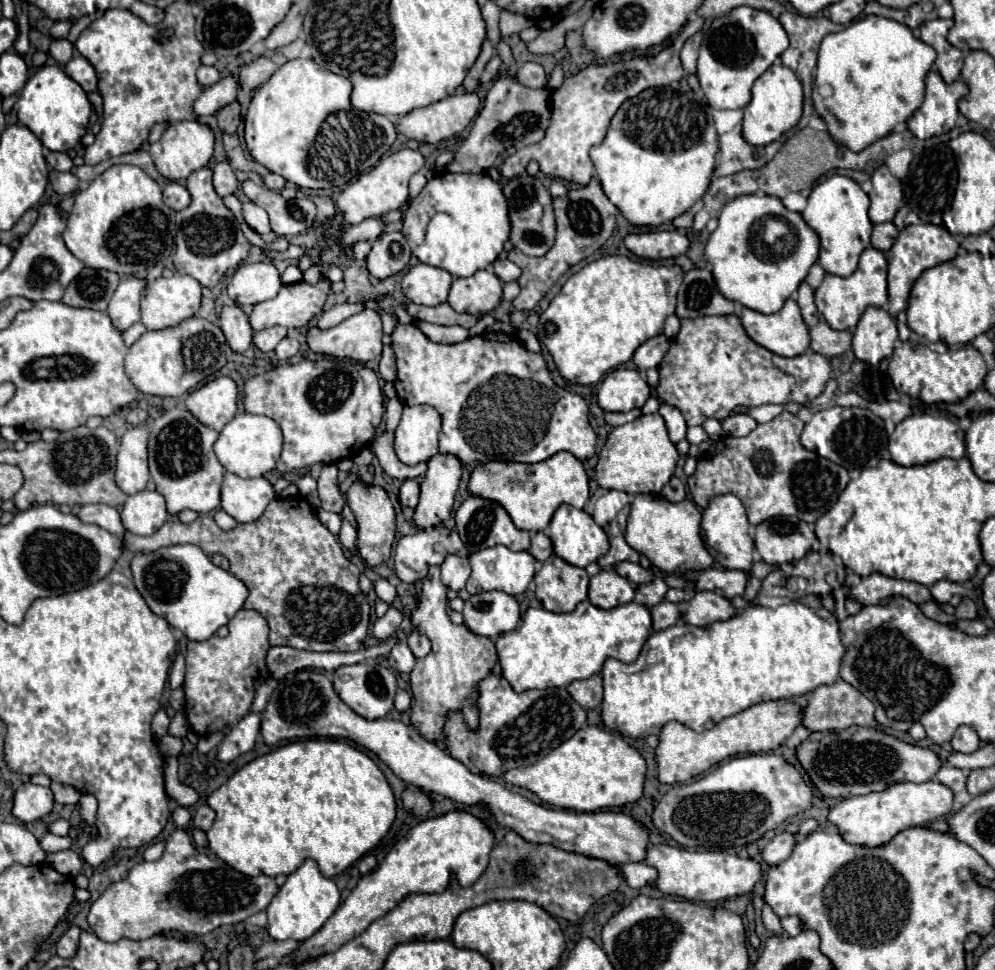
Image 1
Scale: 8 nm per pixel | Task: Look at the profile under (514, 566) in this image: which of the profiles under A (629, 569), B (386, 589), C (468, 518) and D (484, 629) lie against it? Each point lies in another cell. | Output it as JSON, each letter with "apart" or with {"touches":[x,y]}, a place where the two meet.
{"A":"apart","B":"apart","C":{"touches":[497,545]},"D":{"touches":[495,589]}}

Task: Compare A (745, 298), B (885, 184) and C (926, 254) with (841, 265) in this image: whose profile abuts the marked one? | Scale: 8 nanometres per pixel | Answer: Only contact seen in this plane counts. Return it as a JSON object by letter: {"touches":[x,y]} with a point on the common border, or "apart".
{"A":{"touches":[814,231]},"B":{"touches":[868,210]},"C":"apart"}

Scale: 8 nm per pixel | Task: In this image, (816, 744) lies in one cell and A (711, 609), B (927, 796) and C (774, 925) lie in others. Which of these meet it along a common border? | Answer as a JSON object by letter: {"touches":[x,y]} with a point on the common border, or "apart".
{"A":"apart","B":{"touches":[885,789]},"C":"apart"}

